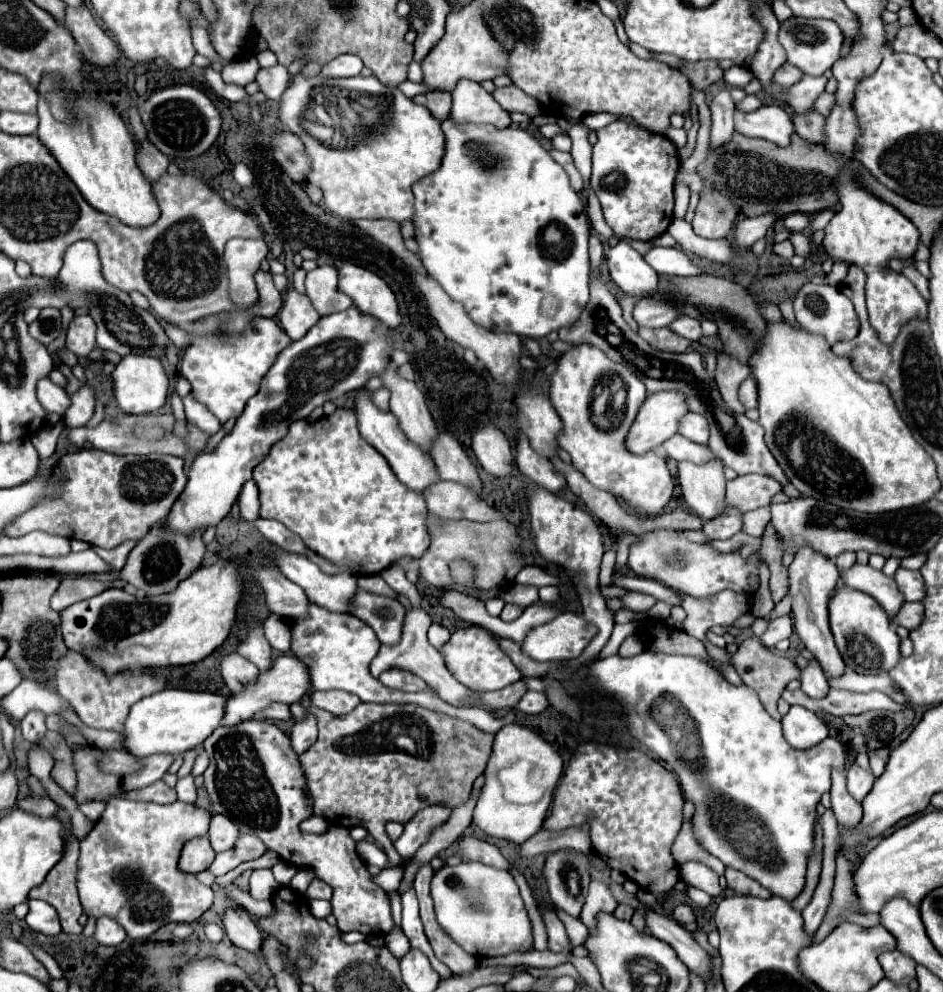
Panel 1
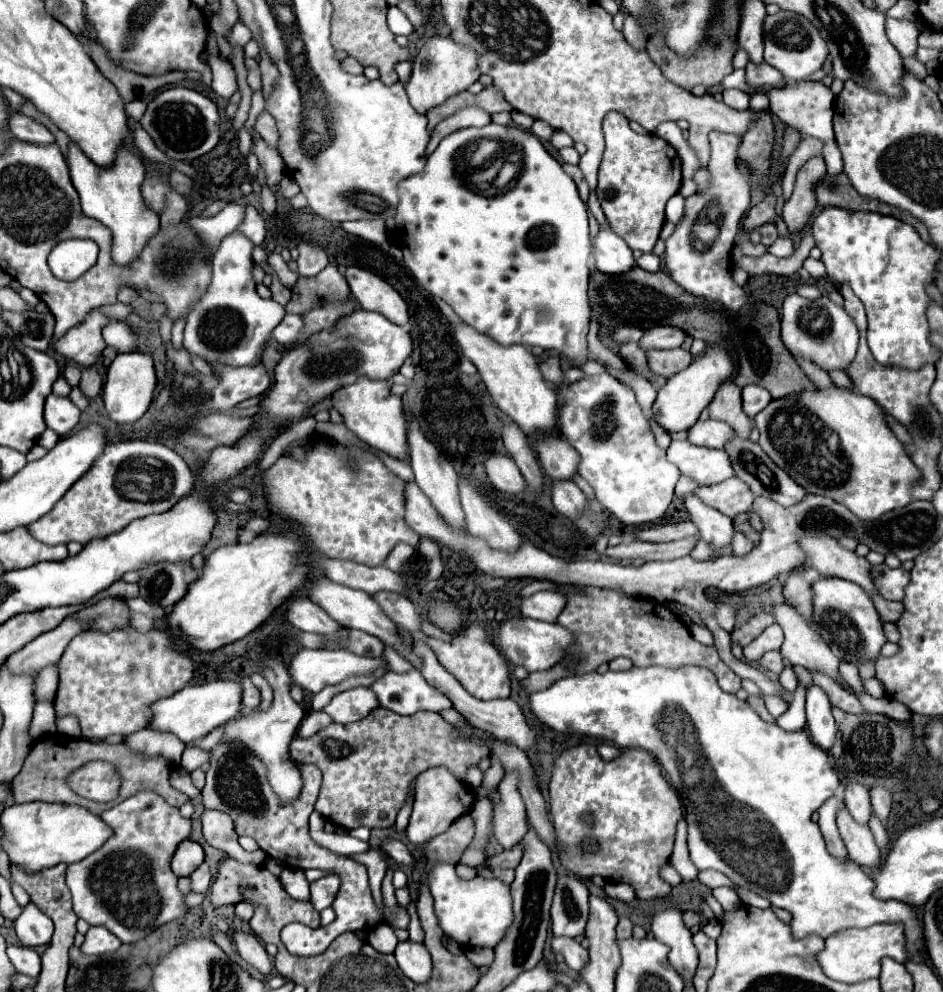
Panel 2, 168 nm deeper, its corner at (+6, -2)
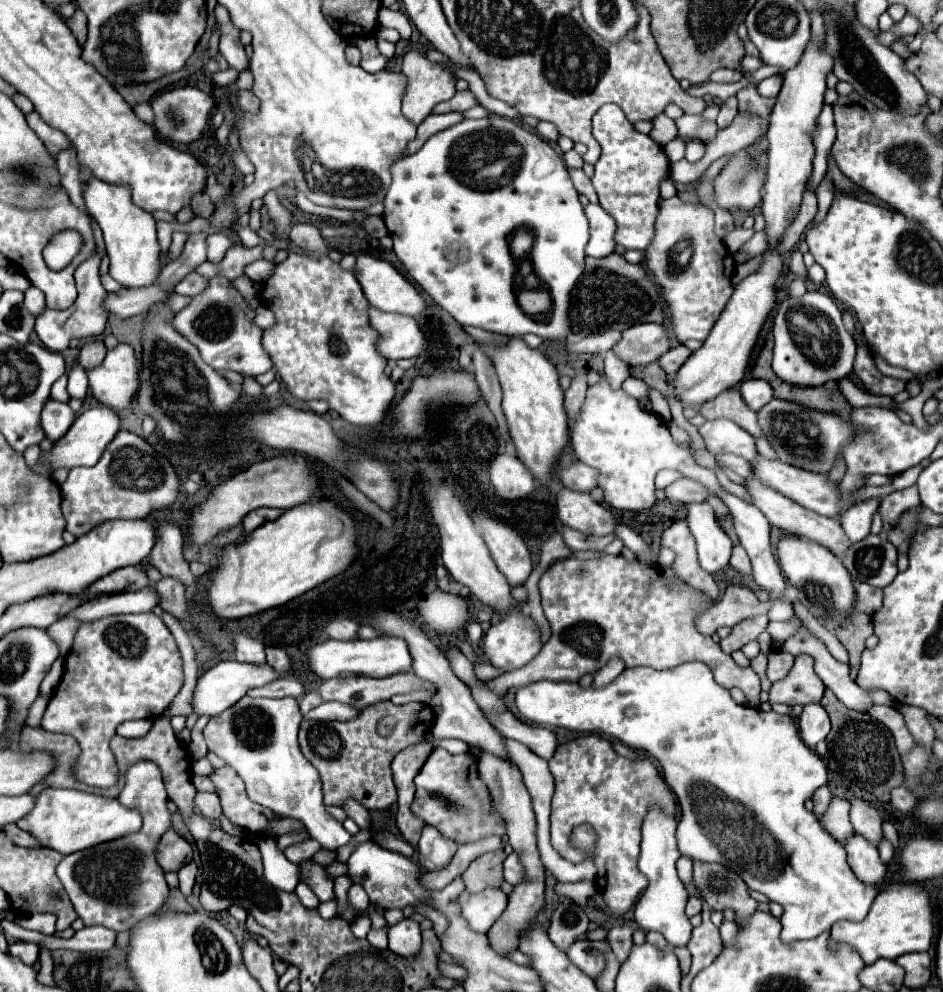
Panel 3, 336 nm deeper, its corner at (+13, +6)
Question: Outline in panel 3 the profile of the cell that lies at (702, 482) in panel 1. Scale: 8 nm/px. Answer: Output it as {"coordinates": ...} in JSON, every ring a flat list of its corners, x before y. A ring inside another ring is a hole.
{"coordinates":[[705,502,691,504,687,514,687,524,697,540,699,564,709,574,719,574,729,566,733,542,721,530,713,508]]}

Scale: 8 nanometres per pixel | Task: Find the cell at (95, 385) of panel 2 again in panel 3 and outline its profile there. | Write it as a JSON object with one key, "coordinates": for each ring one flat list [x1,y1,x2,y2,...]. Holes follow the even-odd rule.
{"coordinates":[[89,340,89,342,85,342,85,346,79,352,79,364,83,368,93,368,103,362,105,352,107,352,107,348,105,348,103,340]]}

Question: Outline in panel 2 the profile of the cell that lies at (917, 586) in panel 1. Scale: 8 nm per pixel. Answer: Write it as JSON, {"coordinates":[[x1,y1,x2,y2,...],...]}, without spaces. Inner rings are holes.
{"coordinates":[[886,564,872,566,872,580,886,600,904,600,904,590,910,582,910,572,904,568,890,570]]}

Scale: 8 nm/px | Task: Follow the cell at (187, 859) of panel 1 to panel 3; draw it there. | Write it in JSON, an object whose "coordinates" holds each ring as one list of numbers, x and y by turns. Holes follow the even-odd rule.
{"coordinates":[[167,830,157,846,157,862,165,872,177,872,191,858,191,844,175,830]]}

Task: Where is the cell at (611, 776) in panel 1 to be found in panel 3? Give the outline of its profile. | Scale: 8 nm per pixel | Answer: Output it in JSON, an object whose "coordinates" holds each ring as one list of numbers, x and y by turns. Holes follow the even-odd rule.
{"coordinates":[[581,736,557,748,549,760,549,770,555,778,555,796,551,812,551,844,561,858,577,864,589,858,587,852,573,848,569,836,575,826,587,824,597,834,591,850,591,860,597,866,595,884,601,890,611,912,627,912,637,896,647,888,645,874,637,868,641,824,651,804,659,804,665,812,675,812,675,798,659,776,651,760,633,762,619,756,613,744,601,736]]}

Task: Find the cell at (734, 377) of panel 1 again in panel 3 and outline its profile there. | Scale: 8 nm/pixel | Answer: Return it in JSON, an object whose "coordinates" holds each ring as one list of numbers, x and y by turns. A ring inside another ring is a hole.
{"coordinates":[[737,390,721,392,713,402,705,402,699,412,707,420,717,420,717,418,733,420,737,426,741,426,755,438,761,436,761,428,757,424,757,414,743,402,743,398]]}

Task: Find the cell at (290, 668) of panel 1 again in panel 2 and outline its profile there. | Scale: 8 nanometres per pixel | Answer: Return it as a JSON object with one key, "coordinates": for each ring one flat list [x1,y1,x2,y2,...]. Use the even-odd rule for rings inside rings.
{"coordinates":[[304,648,304,650,296,652,296,656,292,656,292,660,288,664,288,674,298,688,302,688,304,692,316,694,328,684,338,684,344,678,354,676,354,674,370,674,372,670,376,670,380,666,386,666,384,658,356,656,348,650,308,650,308,648]]}

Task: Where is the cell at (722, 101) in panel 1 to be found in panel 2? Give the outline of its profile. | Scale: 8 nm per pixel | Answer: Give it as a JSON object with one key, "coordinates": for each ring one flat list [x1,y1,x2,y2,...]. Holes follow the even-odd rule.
{"coordinates":[[710,134,710,186,686,198,684,218,676,224,674,234,666,240,666,268,670,276,690,294,714,298,728,310,738,312,746,304,744,290,730,276,730,248,738,232,738,222,750,208,748,176,736,168,740,140,734,134]]}

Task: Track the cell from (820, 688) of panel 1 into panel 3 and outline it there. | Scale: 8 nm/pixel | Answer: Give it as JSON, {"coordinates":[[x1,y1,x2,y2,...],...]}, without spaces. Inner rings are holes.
{"coordinates":[[807,704,803,708,803,714,799,716,799,734,809,748,815,748,817,742,825,740,829,728,829,716,821,704]]}

